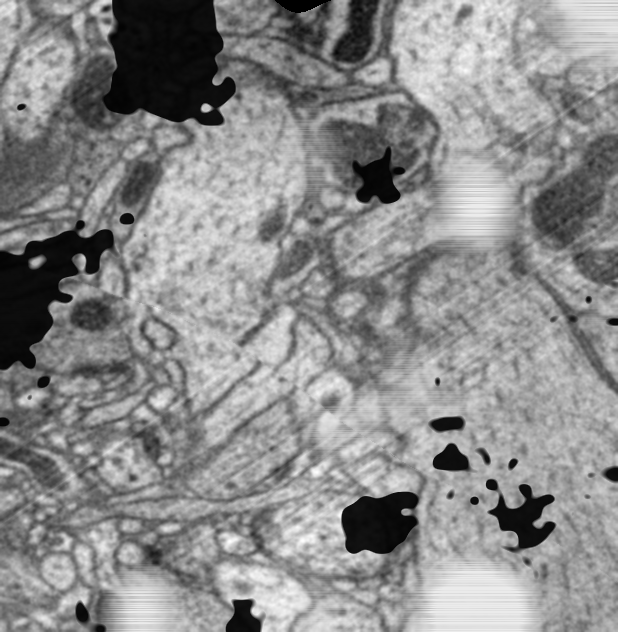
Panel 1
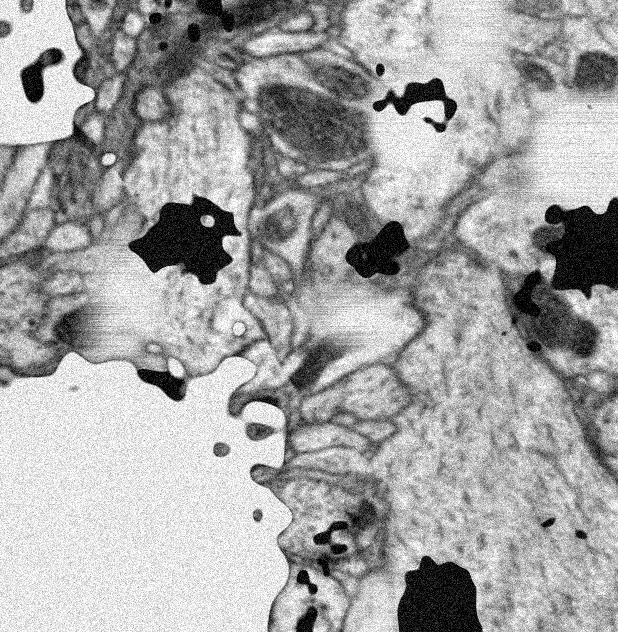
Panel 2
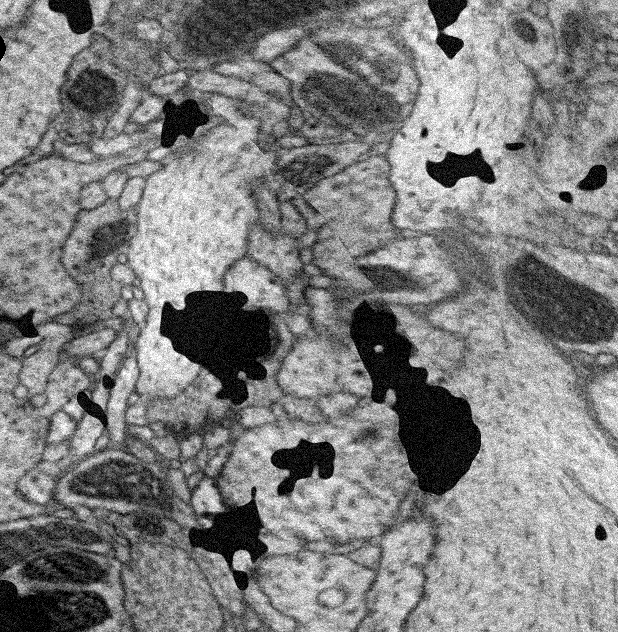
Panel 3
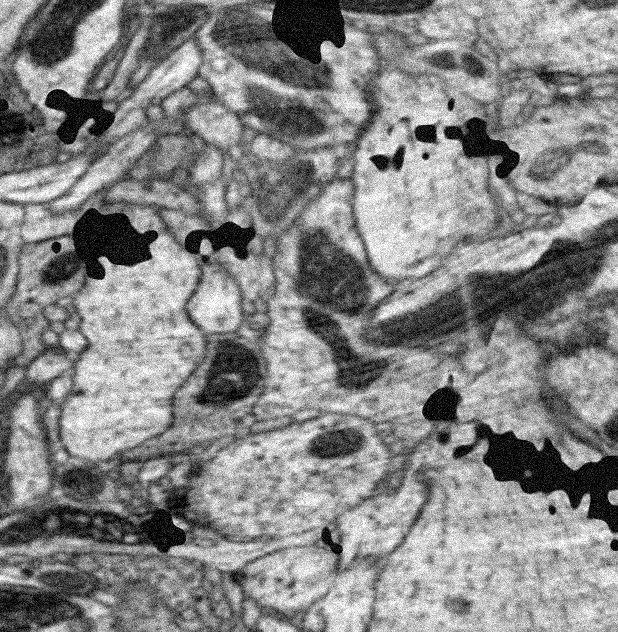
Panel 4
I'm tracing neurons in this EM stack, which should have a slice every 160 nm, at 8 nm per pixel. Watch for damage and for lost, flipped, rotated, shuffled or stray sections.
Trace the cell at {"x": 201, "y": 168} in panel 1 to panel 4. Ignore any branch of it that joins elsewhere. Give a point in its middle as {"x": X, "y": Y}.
{"x": 130, "y": 307}

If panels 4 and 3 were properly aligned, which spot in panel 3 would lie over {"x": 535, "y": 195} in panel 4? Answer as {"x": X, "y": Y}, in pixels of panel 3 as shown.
{"x": 581, "y": 199}

